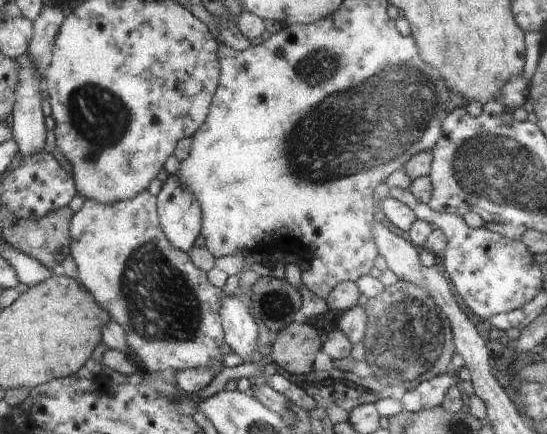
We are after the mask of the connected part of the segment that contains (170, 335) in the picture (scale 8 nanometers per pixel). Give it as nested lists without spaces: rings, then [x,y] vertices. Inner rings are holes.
[[[144,190],[142,194],[138,194],[132,200],[126,202],[118,202],[118,204],[104,204],[99,199],[92,200],[87,198],[83,204],[83,208],[76,212],[76,216],[72,219],[71,224],[72,234],[72,252],[73,258],[77,263],[78,279],[81,283],[94,294],[96,300],[100,298],[100,304],[112,314],[112,318],[118,324],[124,326],[124,330],[128,333],[130,340],[130,348],[132,353],[142,365],[145,365],[150,370],[165,372],[168,369],[194,369],[209,367],[216,374],[224,367],[224,357],[227,349],[224,346],[224,325],[223,325],[223,302],[224,290],[218,288],[211,280],[209,273],[201,268],[198,268],[192,260],[192,255],[180,248],[176,248],[172,244],[172,240],[168,238],[167,231],[164,230],[164,224],[160,218],[159,210],[159,195],[154,196],[150,190]]]

